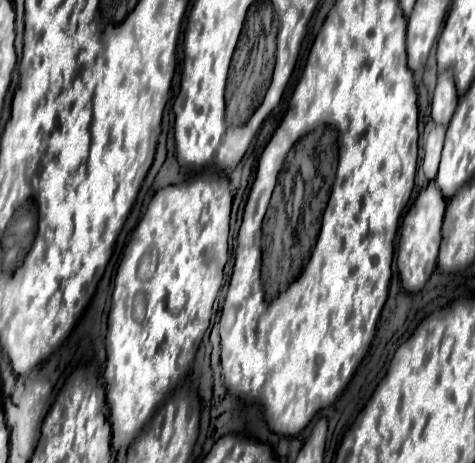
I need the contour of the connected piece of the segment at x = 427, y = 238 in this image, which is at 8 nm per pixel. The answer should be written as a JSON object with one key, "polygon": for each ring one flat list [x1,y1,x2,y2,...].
{"polygon":[[430,184,428,188,420,190,418,198,414,200,412,208,408,210,408,214,402,220,396,264,398,264,402,288,408,294,420,292,424,288,424,284,428,282,428,278,432,276,432,272,436,270,436,260,438,260,438,250,440,250,440,240,442,240,440,228,442,228,444,210,446,210,444,196,440,196,440,190,436,188,436,184]]}

